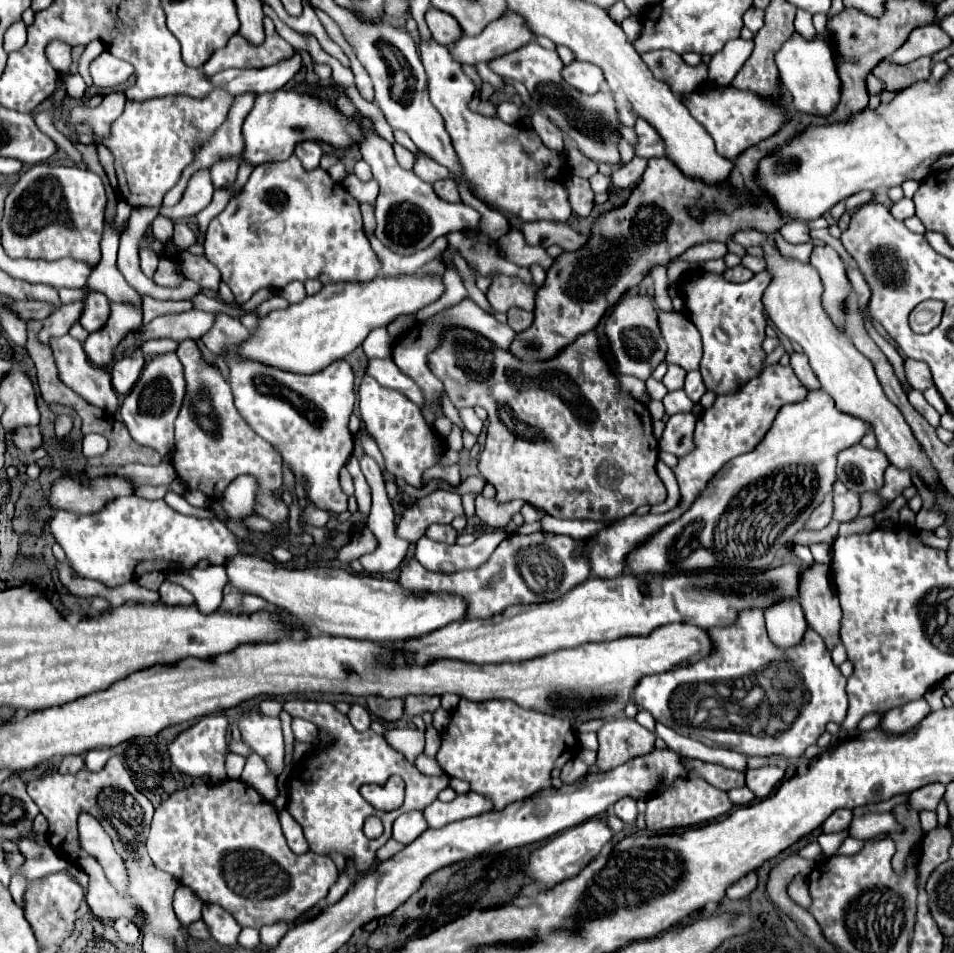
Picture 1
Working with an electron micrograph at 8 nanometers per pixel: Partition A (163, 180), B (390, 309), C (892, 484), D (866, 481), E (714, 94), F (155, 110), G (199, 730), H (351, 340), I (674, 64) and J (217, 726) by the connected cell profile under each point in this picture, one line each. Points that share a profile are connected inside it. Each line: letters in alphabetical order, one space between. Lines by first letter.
A F
B H
C
D
E
G J
I

